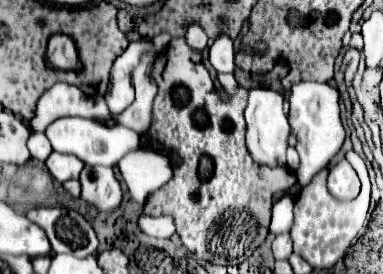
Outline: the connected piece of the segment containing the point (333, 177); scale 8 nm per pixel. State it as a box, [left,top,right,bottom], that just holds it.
[328,160,360,200]

